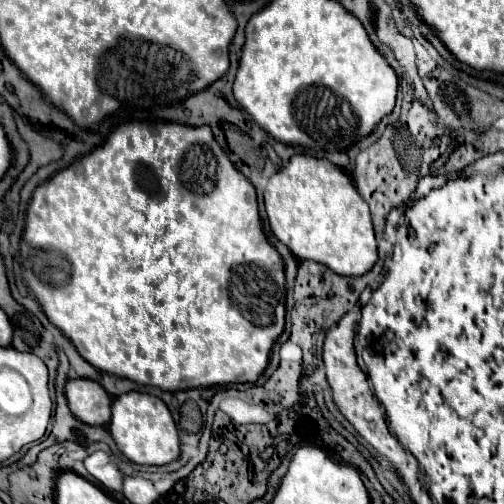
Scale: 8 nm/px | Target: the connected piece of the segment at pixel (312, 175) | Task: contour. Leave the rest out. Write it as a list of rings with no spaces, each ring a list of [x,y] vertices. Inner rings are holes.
[[[293,155],[291,161],[277,173],[269,179],[267,183],[267,189],[265,189],[265,209],[267,209],[267,217],[269,217],[269,223],[271,223],[271,229],[275,233],[275,237],[285,243],[293,255],[297,259],[309,259],[309,261],[317,261],[317,263],[323,263],[327,265],[331,271],[335,271],[337,275],[345,275],[345,277],[357,277],[357,275],[365,275],[371,271],[371,267],[375,265],[377,261],[377,241],[375,241],[375,233],[373,233],[373,223],[371,223],[371,215],[369,215],[369,207],[365,203],[363,197],[359,197],[359,191],[355,191],[355,185],[351,181],[351,177],[339,169],[337,165],[333,165],[329,159],[315,159],[315,157],[309,157],[309,155]]]

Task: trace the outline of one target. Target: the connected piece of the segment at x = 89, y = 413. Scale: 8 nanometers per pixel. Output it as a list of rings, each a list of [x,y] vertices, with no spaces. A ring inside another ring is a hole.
[[[69,379],[65,395],[71,413],[87,425],[107,425],[111,421],[111,397],[109,393],[91,379]]]

